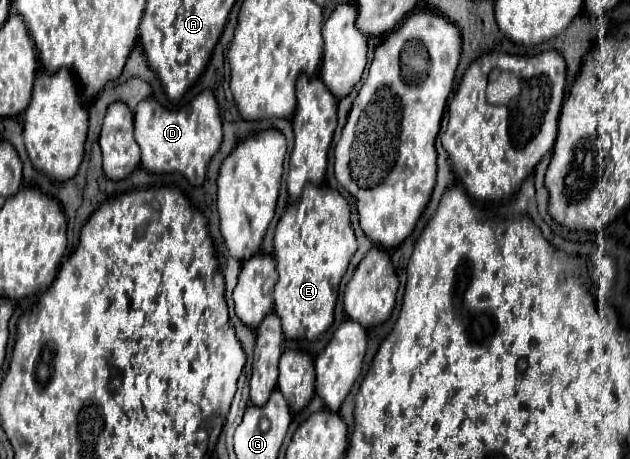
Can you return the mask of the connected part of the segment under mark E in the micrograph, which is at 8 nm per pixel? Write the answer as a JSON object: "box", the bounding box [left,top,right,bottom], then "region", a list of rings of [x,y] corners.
{"box":[274,185,356,340],"region":[[[306,185],[302,198],[288,206],[276,226],[274,258],[280,280],[274,288],[274,310],[282,320],[282,332],[290,340],[316,340],[334,322],[334,304],[338,296],[340,280],[348,268],[352,254],[356,252],[356,238],[350,226],[350,206],[346,198],[328,186]]]}

